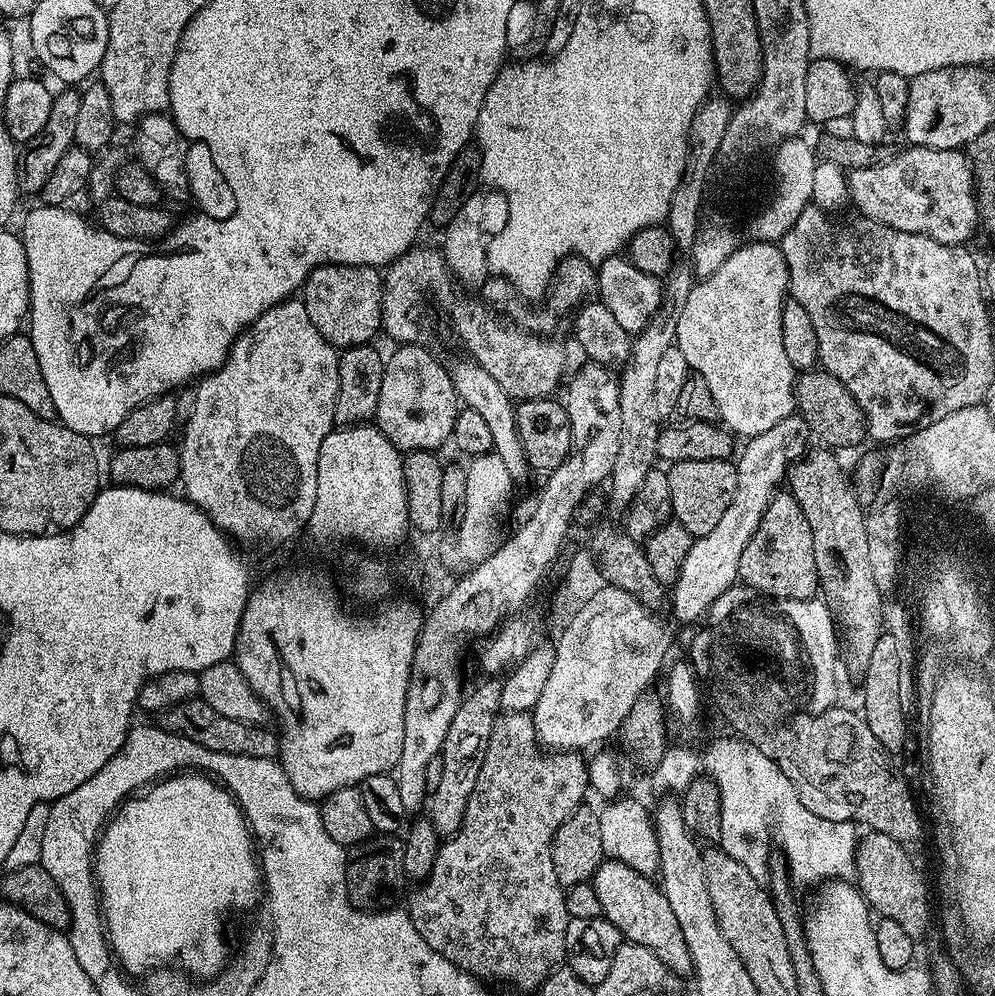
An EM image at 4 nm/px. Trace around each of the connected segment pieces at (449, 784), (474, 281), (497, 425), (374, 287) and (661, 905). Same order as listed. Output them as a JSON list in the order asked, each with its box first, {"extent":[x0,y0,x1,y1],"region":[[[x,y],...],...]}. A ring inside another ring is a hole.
[{"extent":[428,678,503,838],"region":[[[486,678],[476,690],[461,699],[459,708],[454,714],[453,721],[443,739],[441,752],[442,775],[436,790],[430,793],[428,819],[435,828],[435,832],[442,838],[454,835],[461,828],[462,818],[465,817],[466,806],[474,792],[474,785],[478,780],[478,772],[485,758],[486,747],[490,742],[493,726],[501,713],[501,692],[503,681],[498,678]]]},{"extent":[442,187,508,289],"region":[[[481,187],[473,196],[466,198],[462,210],[454,214],[454,218],[443,225],[444,244],[442,251],[444,261],[448,263],[448,271],[456,276],[468,288],[479,289],[484,280],[490,276],[488,262],[488,245],[490,238],[495,238],[503,230],[508,221],[508,199],[498,188]]]},{"extent":[450,358,530,482],"region":[[[463,358],[456,365],[451,365],[450,371],[454,390],[463,407],[470,410],[478,410],[482,414],[482,419],[486,421],[486,426],[490,429],[492,439],[492,452],[495,459],[500,460],[506,466],[513,482],[520,482],[530,476],[528,459],[522,450],[522,442],[518,438],[518,426],[516,425],[516,410],[513,397],[508,396],[486,370],[482,370],[476,361],[471,358]]]},{"extent":[302,264,384,350],"region":[[[323,264],[306,278],[302,299],[310,322],[337,350],[353,348],[375,341],[381,331],[382,294],[384,282],[381,273],[364,264]]]},{"extent":[590,858,692,978],"region":[[[608,858],[592,875],[590,883],[598,896],[600,915],[619,930],[627,943],[646,946],[646,950],[650,950],[650,954],[654,954],[677,978],[692,972],[690,946],[686,946],[686,938],[682,938],[682,926],[678,926],[670,902],[666,902],[659,883],[651,875],[638,873],[630,866]]]}]

